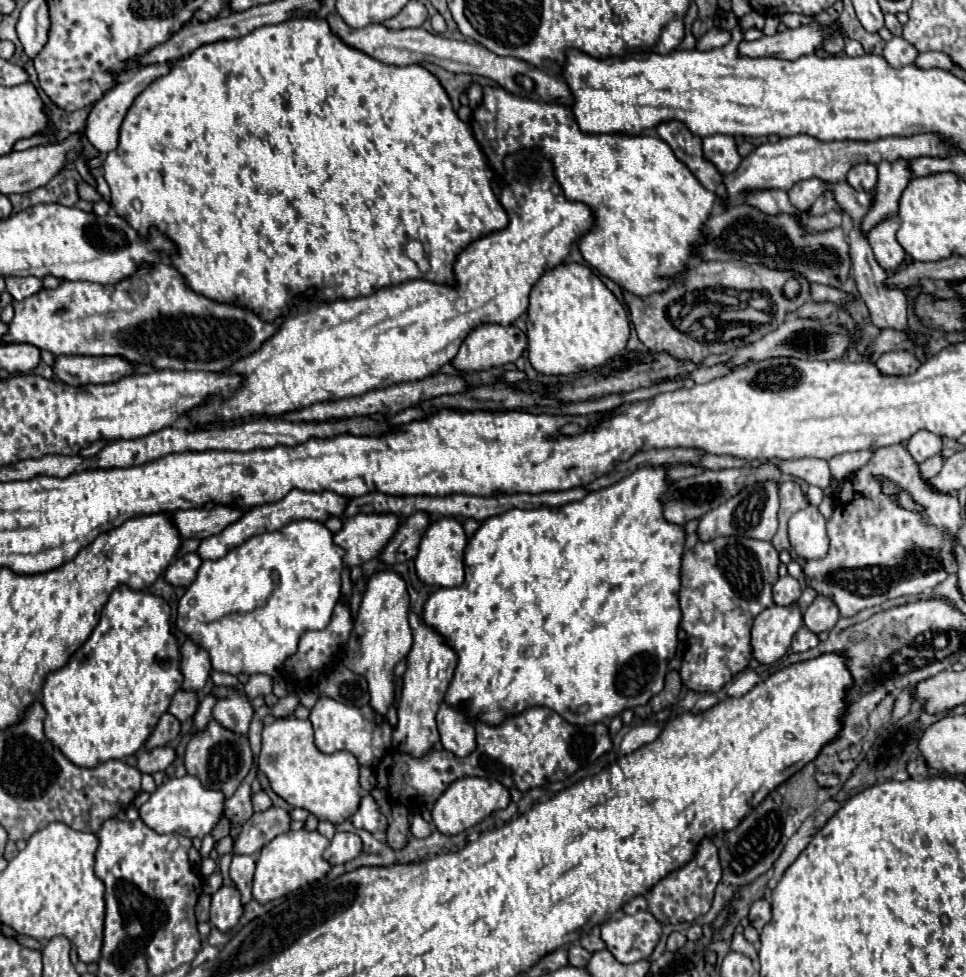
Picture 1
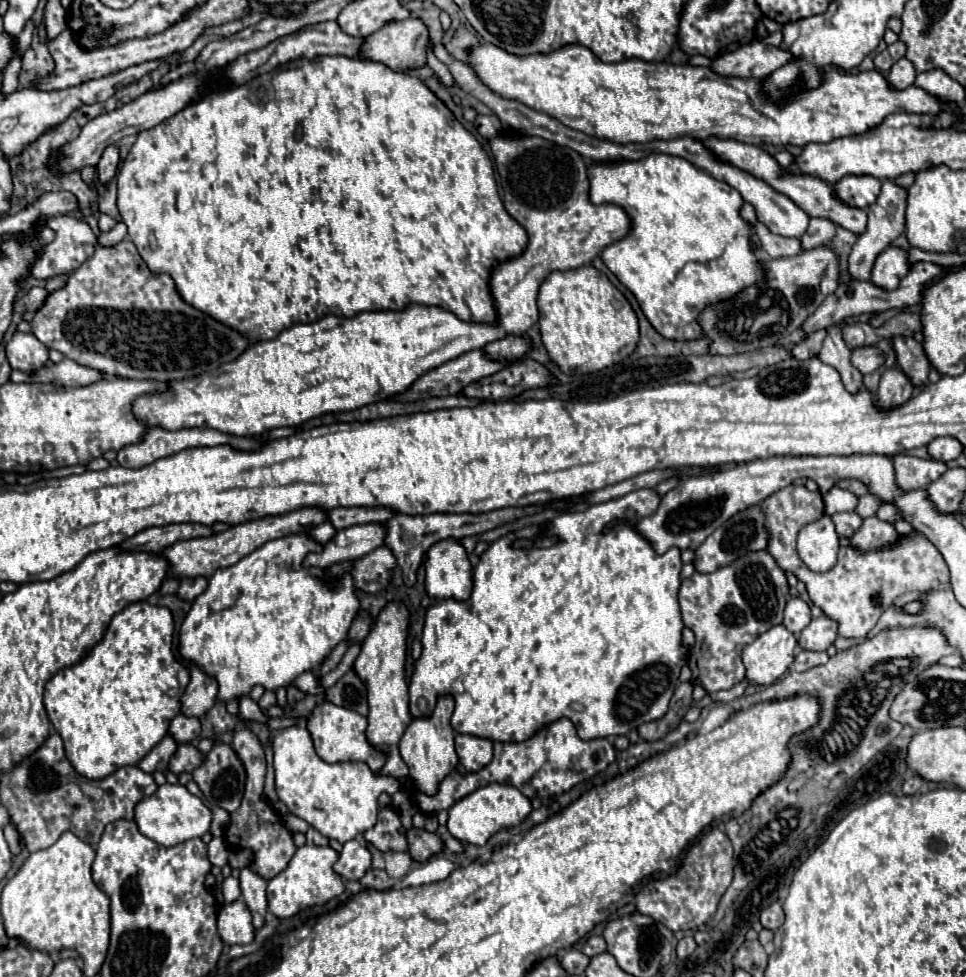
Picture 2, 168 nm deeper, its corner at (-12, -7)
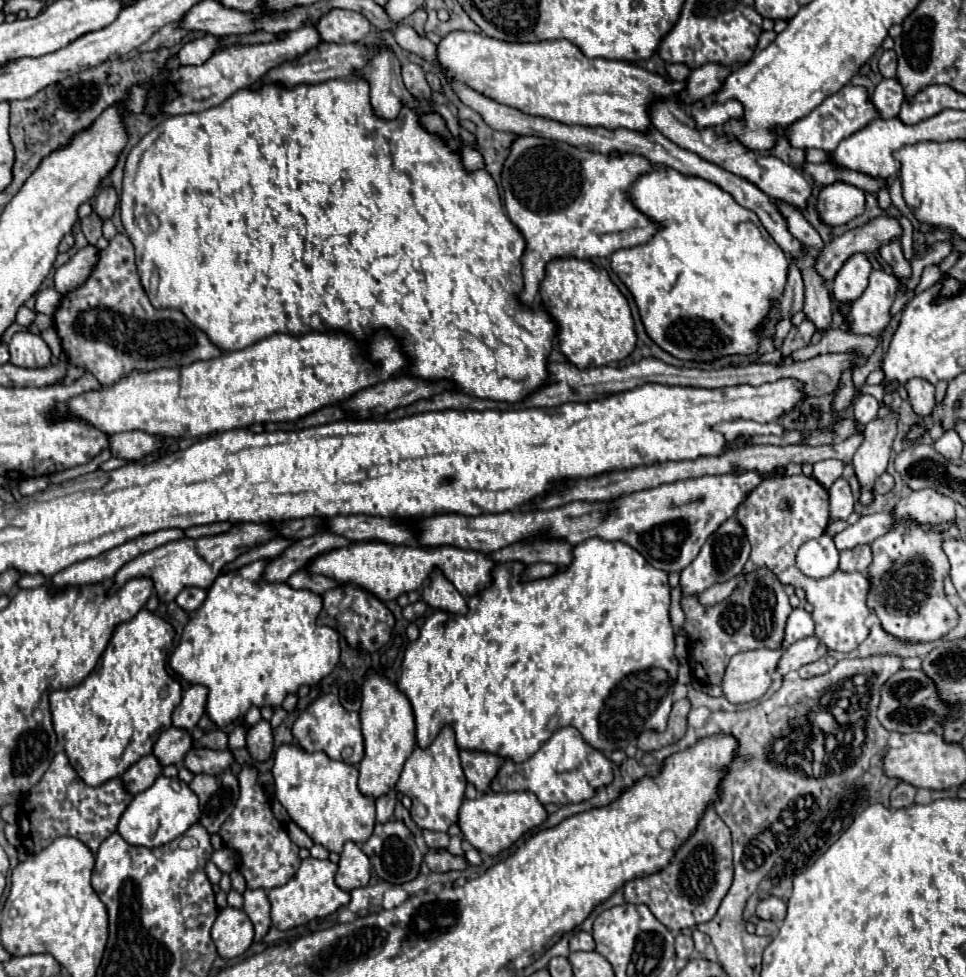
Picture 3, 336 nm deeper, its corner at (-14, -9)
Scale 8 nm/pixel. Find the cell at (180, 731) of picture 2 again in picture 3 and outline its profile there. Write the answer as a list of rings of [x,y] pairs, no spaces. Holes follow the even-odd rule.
[[[170,727],[162,731],[158,741],[154,743],[154,757],[160,761],[162,767],[166,765],[178,765],[186,757],[186,753],[192,747],[192,737],[188,731]]]

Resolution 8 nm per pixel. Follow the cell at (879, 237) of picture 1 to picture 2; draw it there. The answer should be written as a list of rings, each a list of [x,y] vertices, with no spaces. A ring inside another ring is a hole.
[[[890,245],[886,247],[872,269],[872,283],[876,283],[882,289],[896,289],[900,279],[906,277],[910,271],[910,259],[908,249]]]

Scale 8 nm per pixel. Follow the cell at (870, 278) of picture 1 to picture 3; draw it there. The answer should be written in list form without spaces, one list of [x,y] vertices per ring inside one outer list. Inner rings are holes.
[[[910,379],[906,383],[906,391],[910,397],[910,405],[918,417],[928,417],[934,411],[934,385],[924,379]]]

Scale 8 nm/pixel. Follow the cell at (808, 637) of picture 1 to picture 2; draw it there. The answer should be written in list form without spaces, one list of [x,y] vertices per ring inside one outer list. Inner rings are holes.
[[[800,649],[796,659],[794,659],[794,669],[796,671],[806,671],[810,667],[816,665],[824,665],[828,661],[828,653],[826,651],[808,651],[808,649]]]

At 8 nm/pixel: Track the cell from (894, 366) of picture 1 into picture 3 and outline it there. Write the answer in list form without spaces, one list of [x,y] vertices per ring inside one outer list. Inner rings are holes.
[[[880,407],[878,419],[864,427],[864,443],[854,455],[854,475],[860,485],[860,505],[874,501],[874,483],[886,471],[896,437],[896,413],[890,407]]]

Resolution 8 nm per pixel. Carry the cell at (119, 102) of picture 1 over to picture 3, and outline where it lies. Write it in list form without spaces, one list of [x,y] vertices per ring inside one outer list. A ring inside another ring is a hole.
[[[102,189],[96,197],[96,205],[94,205],[94,211],[98,213],[98,217],[102,221],[110,219],[114,215],[114,209],[118,205],[118,195],[114,189]]]

